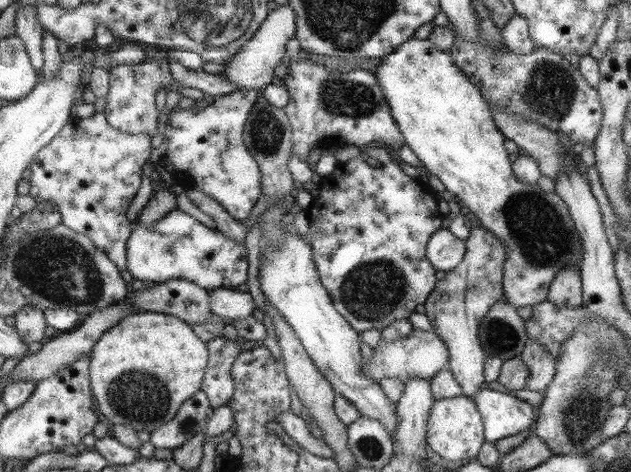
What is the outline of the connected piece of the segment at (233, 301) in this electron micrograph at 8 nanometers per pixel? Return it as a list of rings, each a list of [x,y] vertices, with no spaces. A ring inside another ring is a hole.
[[[217,288],[209,291],[212,314],[222,319],[246,318],[254,312],[254,302],[248,292],[236,288]]]

